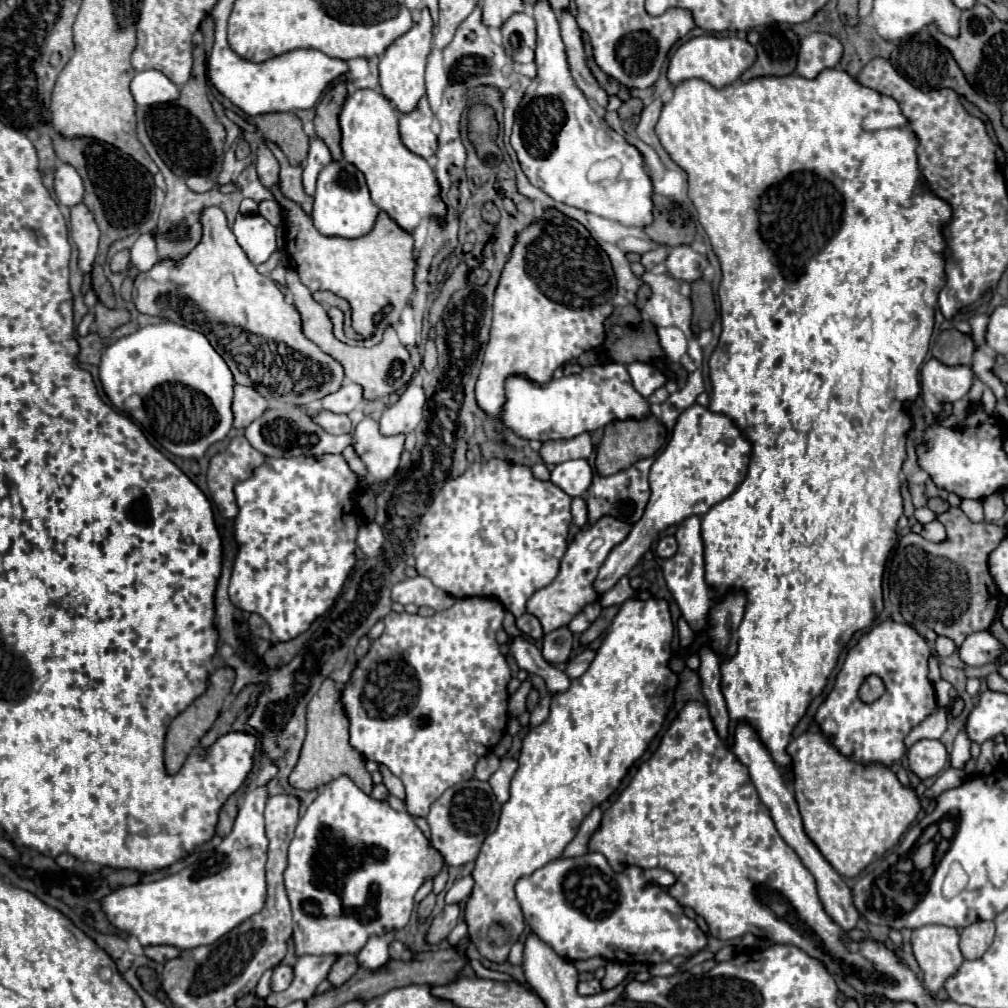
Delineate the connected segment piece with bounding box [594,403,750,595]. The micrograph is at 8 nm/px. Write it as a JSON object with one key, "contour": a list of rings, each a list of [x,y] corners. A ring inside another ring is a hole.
{"contour":[[[696,403],[688,407],[678,417],[670,443],[660,453],[660,457],[654,459],[654,465],[650,469],[652,495],[646,505],[646,511],[642,519],[632,527],[628,537],[610,551],[596,577],[596,591],[602,595],[612,589],[620,577],[628,575],[628,571],[650,549],[654,535],[666,531],[672,525],[682,523],[690,515],[702,517],[706,515],[706,511],[710,511],[710,507],[714,507],[714,503],[720,503],[722,499],[730,497],[746,477],[748,463],[750,441],[746,439],[746,435],[742,435],[742,431],[730,417],[714,413],[708,407]]]}

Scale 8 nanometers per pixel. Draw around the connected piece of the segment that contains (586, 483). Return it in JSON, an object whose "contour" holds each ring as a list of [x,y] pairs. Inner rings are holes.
{"contour":[[[586,459],[564,461],[552,469],[552,479],[556,487],[560,487],[570,497],[580,497],[592,483],[592,469]]]}

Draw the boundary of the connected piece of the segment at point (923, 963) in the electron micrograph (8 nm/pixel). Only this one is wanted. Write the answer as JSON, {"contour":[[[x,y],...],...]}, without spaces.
{"contour":[[[924,925],[912,931],[914,957],[922,969],[924,985],[930,995],[936,994],[958,971],[964,957],[958,949],[958,931],[946,925]]]}

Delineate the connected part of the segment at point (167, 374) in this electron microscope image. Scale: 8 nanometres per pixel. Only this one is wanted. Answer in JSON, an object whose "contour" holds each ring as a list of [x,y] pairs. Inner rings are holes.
{"contour":[[[164,321],[160,325],[148,325],[144,329],[138,329],[136,333],[126,335],[116,343],[112,343],[104,351],[100,361],[100,383],[112,405],[126,413],[128,413],[128,407],[124,405],[126,399],[138,395],[142,399],[142,407],[132,411],[132,419],[172,455],[184,459],[202,457],[212,443],[222,441],[232,429],[232,409],[230,409],[232,387],[234,387],[232,373],[226,361],[208,343],[208,339],[202,333],[192,331],[184,325]]]}

